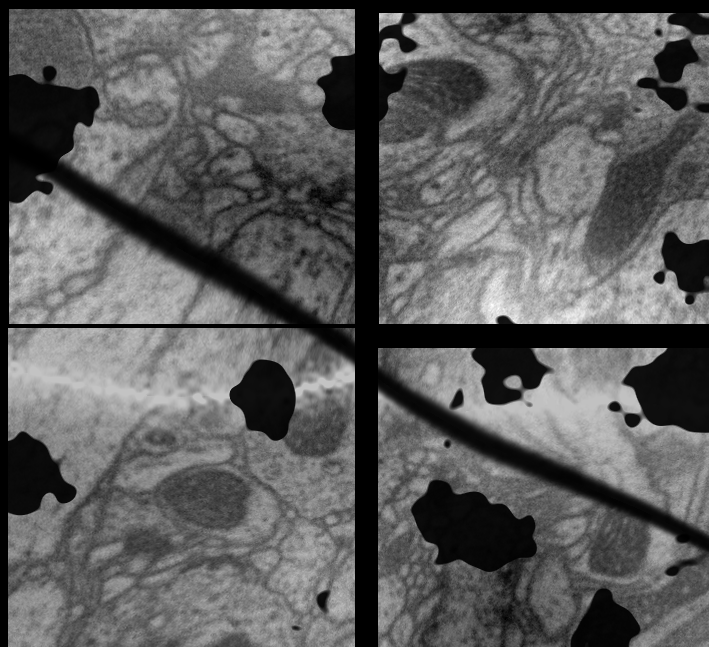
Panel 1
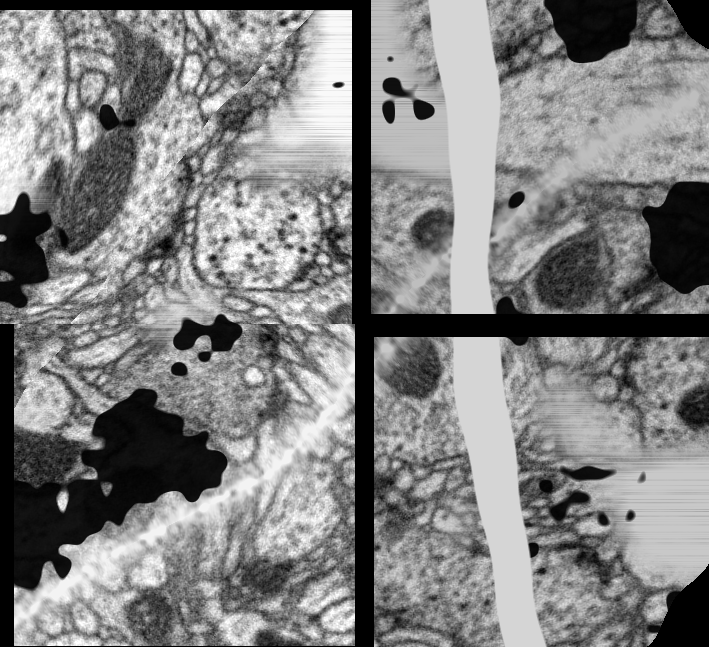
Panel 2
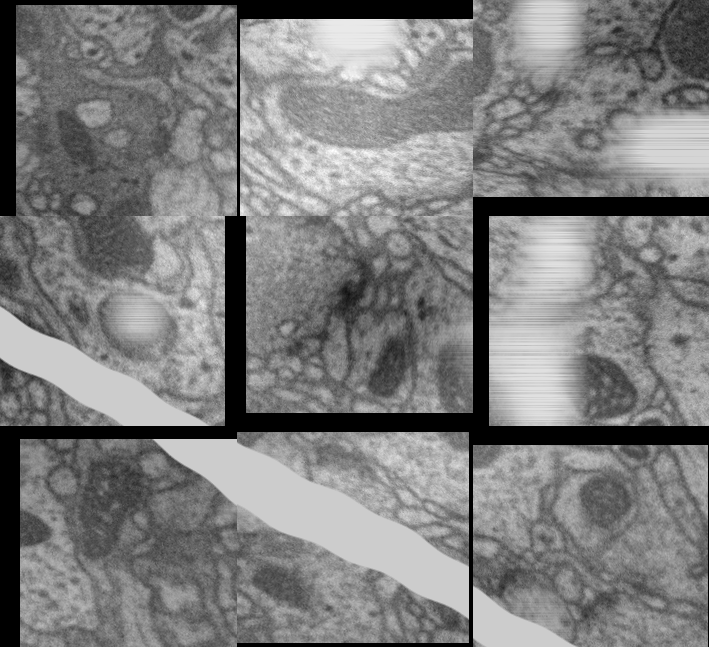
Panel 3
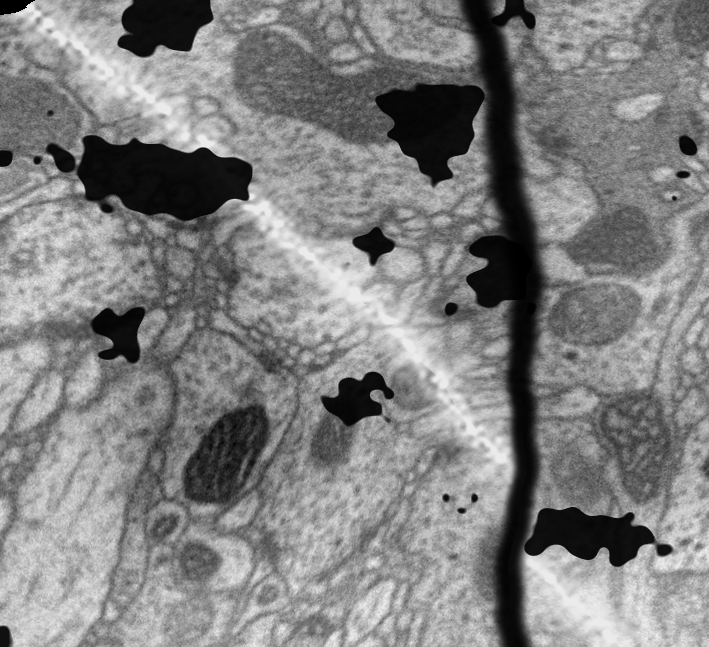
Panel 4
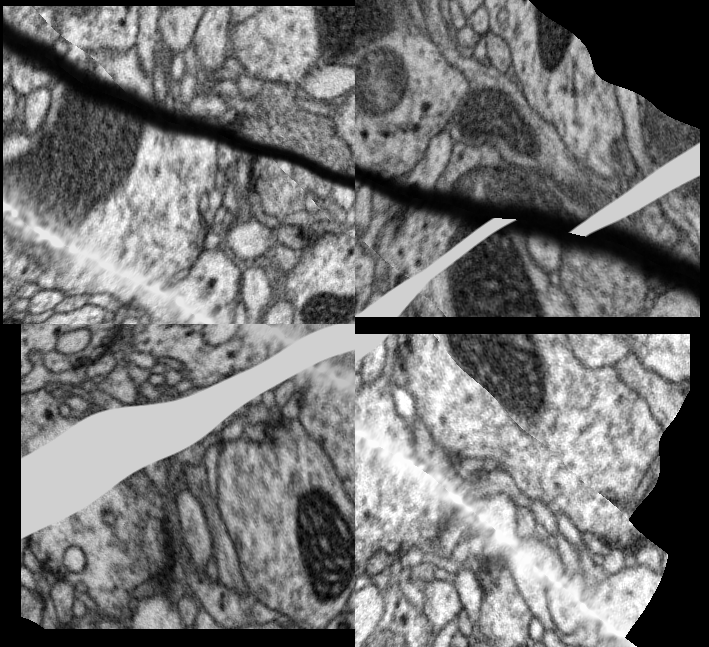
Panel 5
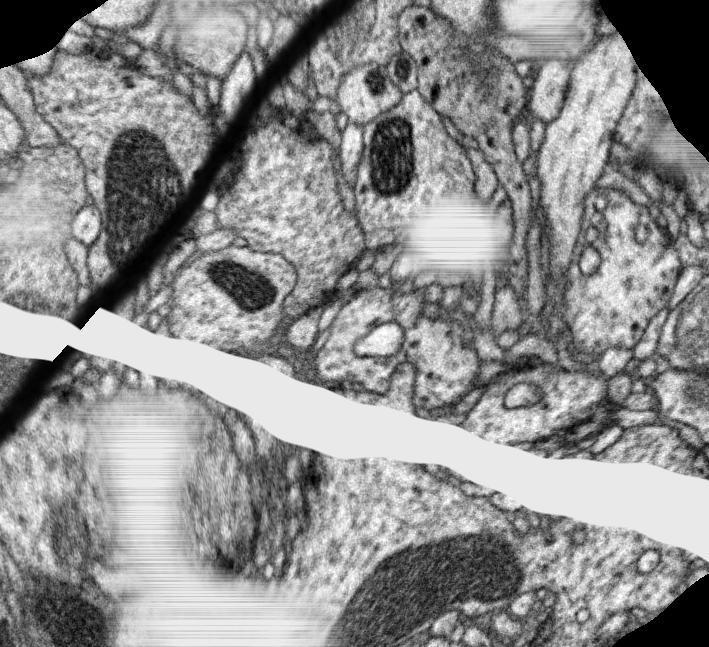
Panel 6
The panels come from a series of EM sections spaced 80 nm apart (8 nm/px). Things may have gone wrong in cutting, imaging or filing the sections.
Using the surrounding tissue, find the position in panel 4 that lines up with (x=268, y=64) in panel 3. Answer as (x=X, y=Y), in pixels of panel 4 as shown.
(x=455, y=67)

